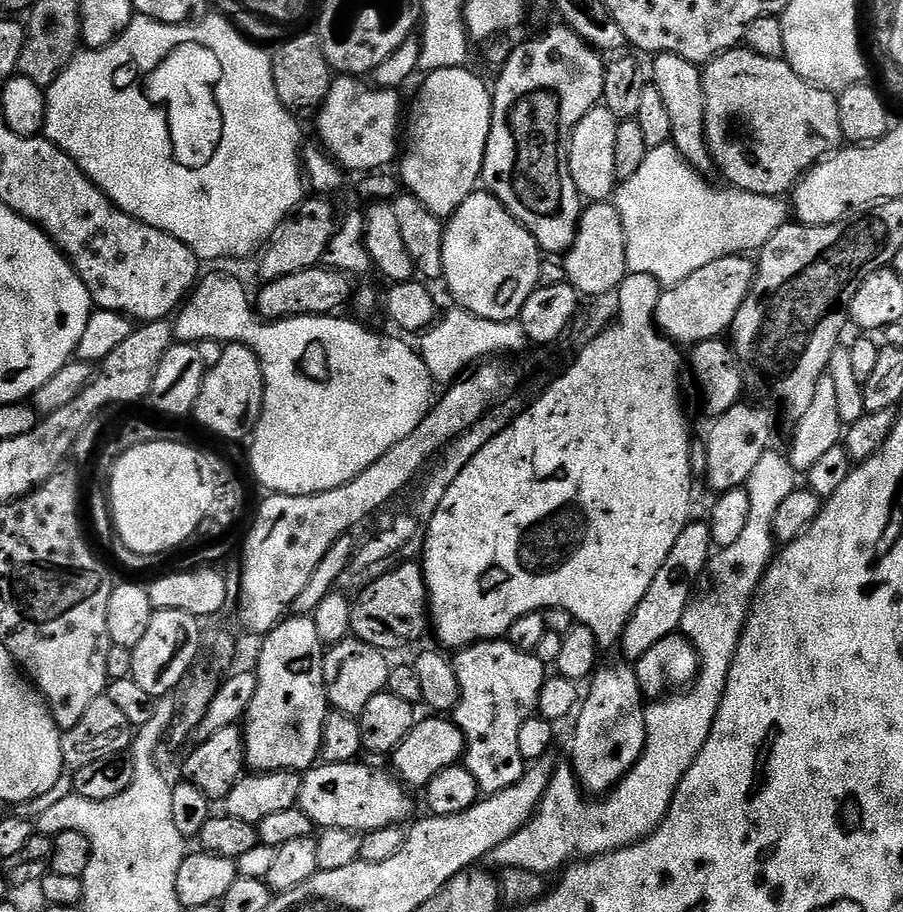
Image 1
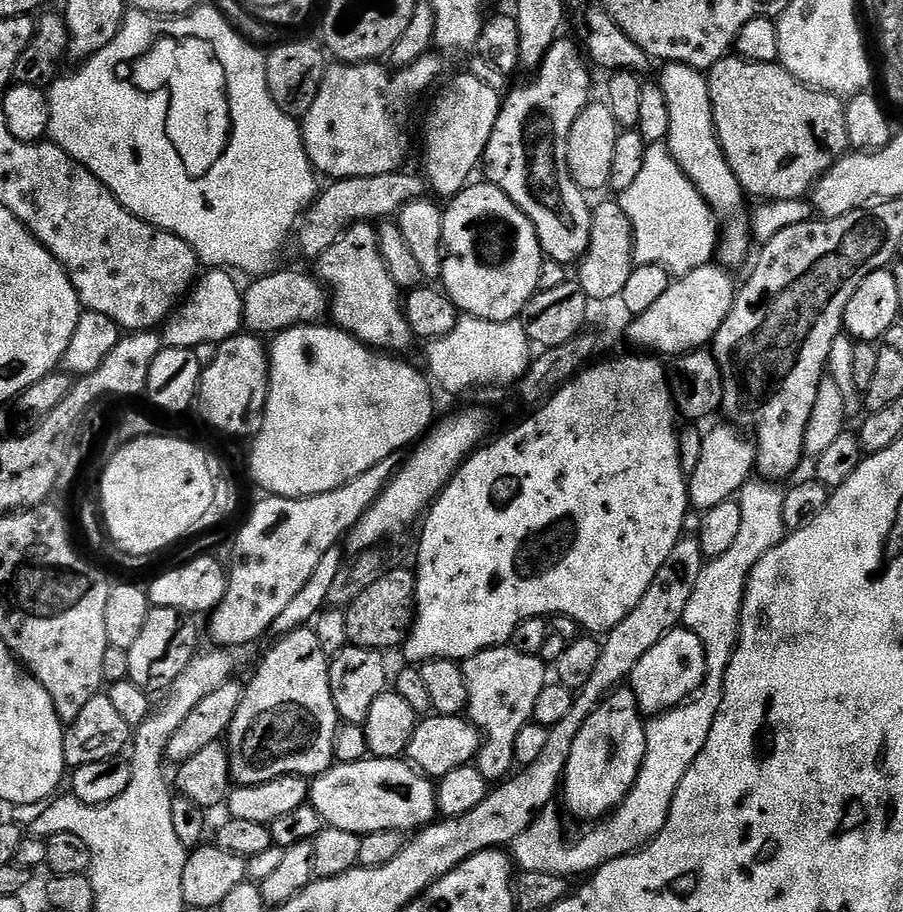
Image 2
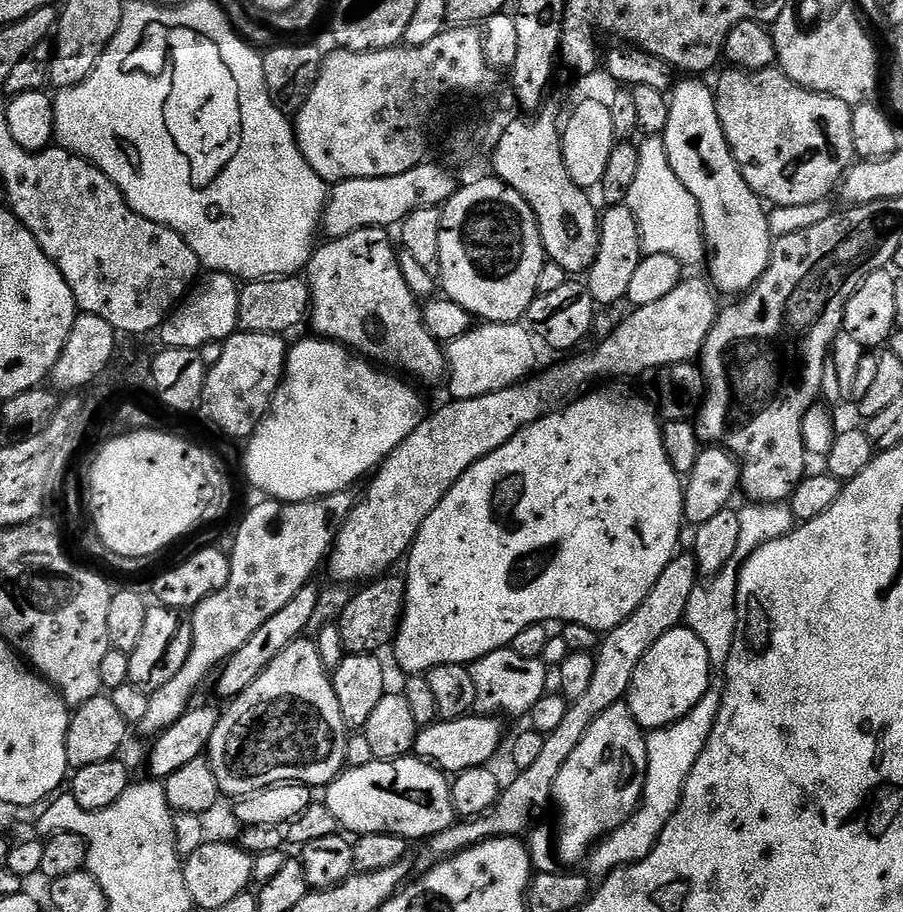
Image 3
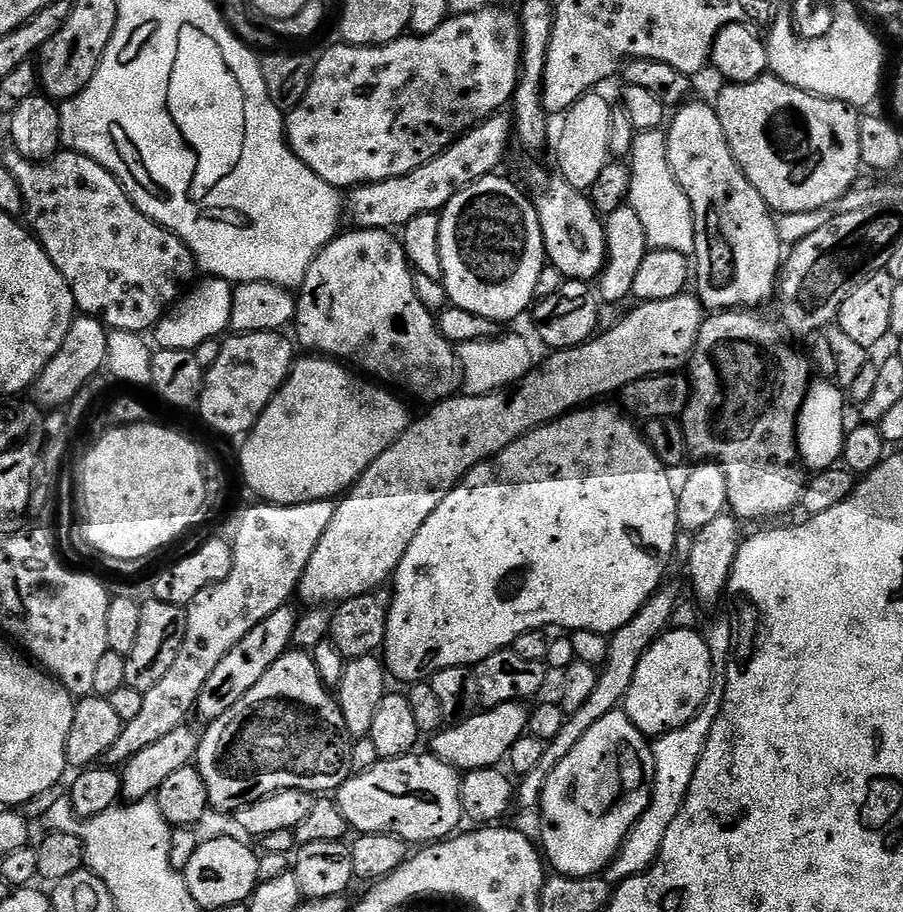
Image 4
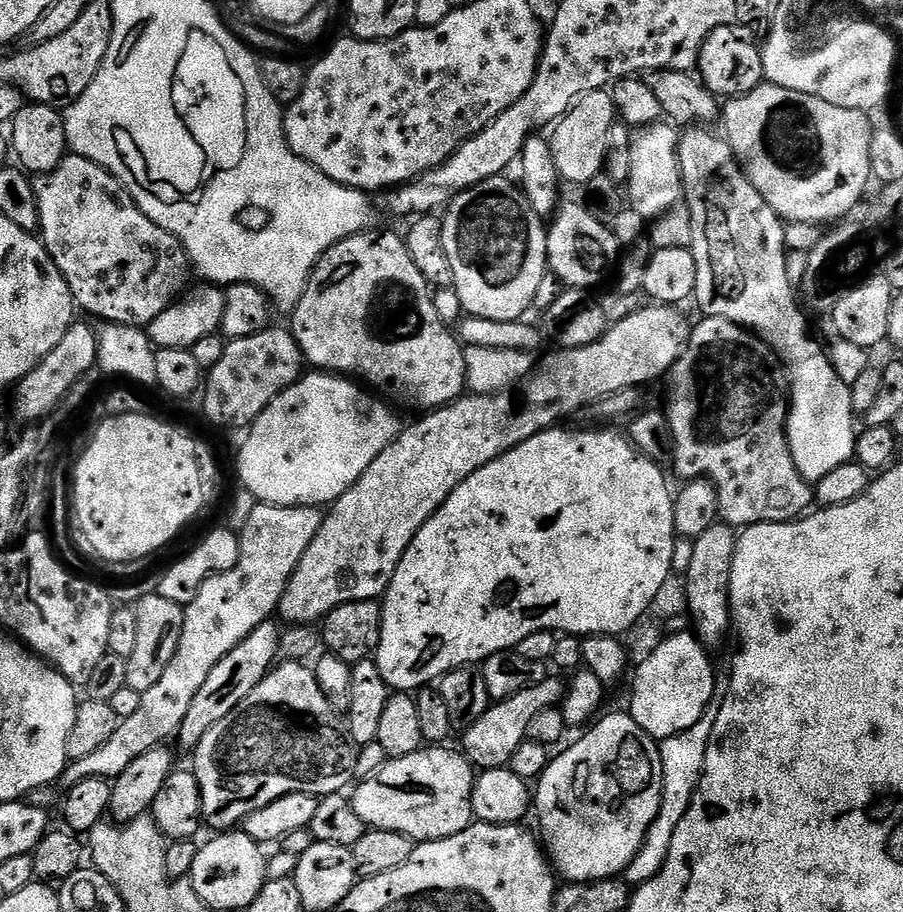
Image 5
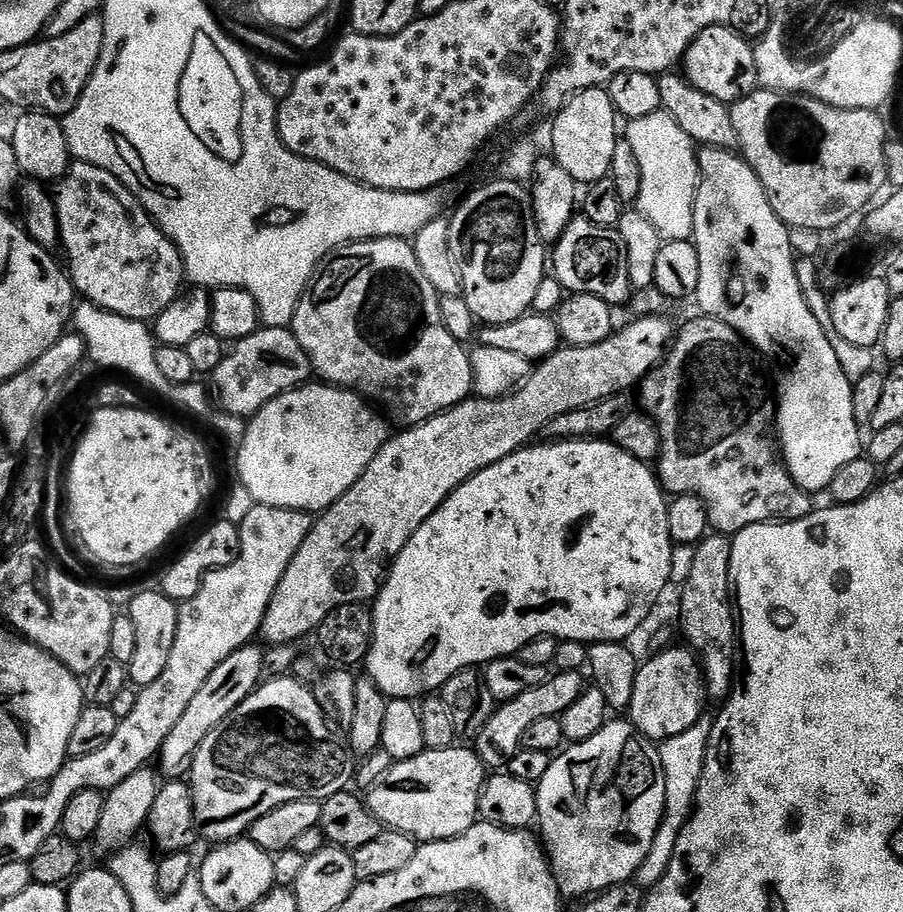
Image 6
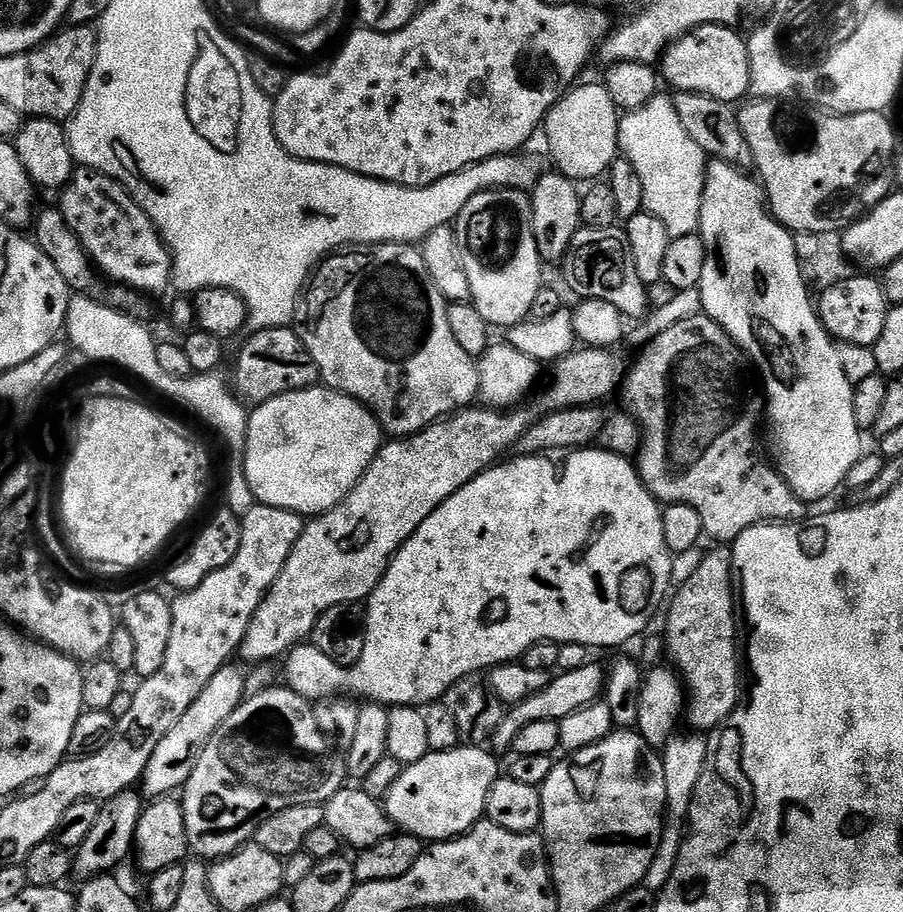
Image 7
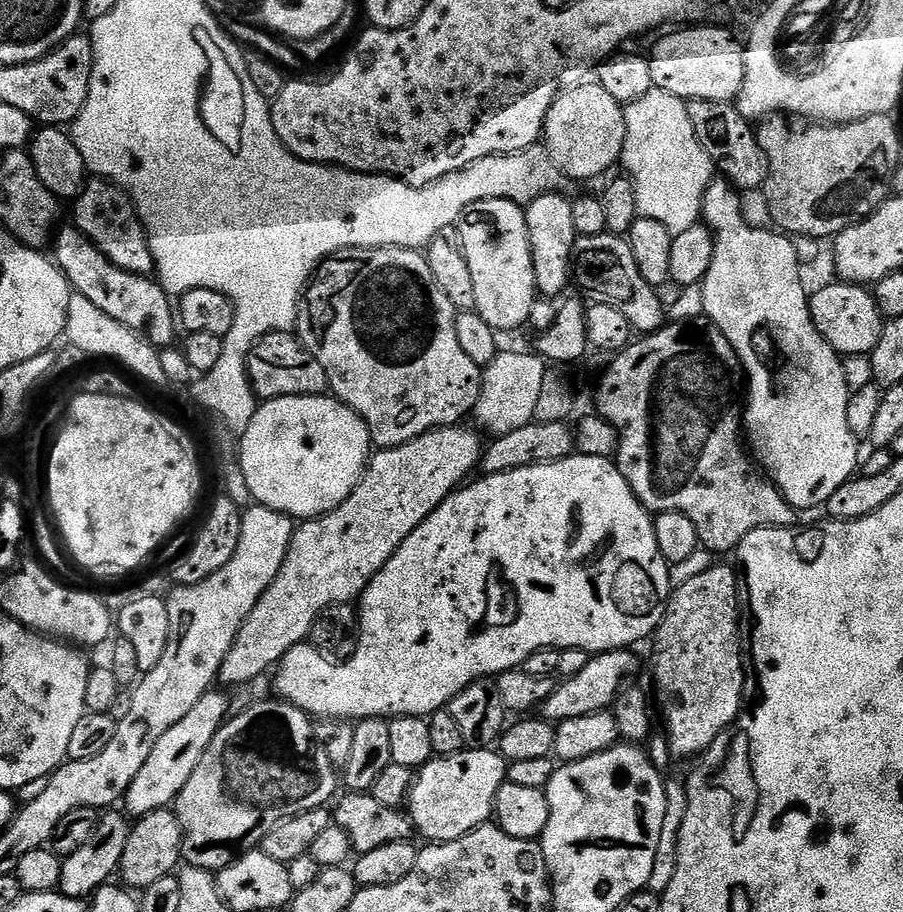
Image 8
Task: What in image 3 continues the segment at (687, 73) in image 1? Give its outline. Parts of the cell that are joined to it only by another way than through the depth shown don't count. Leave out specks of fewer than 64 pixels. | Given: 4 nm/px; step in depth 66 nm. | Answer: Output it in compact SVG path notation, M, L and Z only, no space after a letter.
M684 78L681 84L679 81L671 89L668 101L670 119L666 122L666 130L662 134L666 158L670 162L670 170L678 174L678 182L682 182L682 186L686 186L690 194L694 194L694 202L698 202L704 231L707 279L717 293L747 294L768 268L774 238L770 234L765 201L761 200L754 190L750 190L746 178L742 178L742 170L734 158L732 147L726 142L726 134L722 130L722 122L716 109L716 93L700 80L703 79Z

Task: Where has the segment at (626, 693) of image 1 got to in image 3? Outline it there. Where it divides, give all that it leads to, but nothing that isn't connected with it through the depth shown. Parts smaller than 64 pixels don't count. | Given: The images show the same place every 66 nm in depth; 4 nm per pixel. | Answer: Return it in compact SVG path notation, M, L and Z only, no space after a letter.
M621 702L610 706L610 710L606 710L606 714L602 714L596 719L594 726L586 730L582 742L578 742L574 754L570 754L570 759L566 761L566 766L562 766L554 782L552 799L554 808L560 811L560 832L558 828L558 835L554 840L554 851L561 865L576 866L579 860L581 863L591 852L597 840L604 839L636 813L636 807L640 804L640 799L644 797L647 773L648 737L646 732L635 721L627 703Z

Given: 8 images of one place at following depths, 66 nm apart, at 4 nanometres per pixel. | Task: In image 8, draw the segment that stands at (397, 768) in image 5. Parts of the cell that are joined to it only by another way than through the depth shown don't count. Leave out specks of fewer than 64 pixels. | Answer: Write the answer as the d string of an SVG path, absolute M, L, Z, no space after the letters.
M465 747L463 752L449 756L436 756L415 773L412 789L408 792L406 811L412 817L412 827L425 836L425 841L445 844L470 834L480 825L493 819L498 790L507 781L509 761L491 747Z

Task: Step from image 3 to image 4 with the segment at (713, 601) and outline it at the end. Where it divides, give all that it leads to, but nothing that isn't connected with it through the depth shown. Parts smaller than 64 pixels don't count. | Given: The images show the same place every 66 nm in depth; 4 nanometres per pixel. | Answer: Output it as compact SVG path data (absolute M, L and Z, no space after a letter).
M731 631L712 632L707 633L706 639L712 655L712 688L709 696L692 720L686 722L680 729L657 736L651 741L654 754L654 786L650 806L642 814L642 818L638 818L638 822L624 839L620 853L607 866L606 879L613 886L620 884L626 878L634 878L642 874L658 858L662 850L662 842L666 839L666 830L670 830L674 818L678 818L678 810L682 810L684 799L690 790L690 782L694 778L694 770L698 770L700 755L720 713L728 685L728 662L732 655L734 636Z

